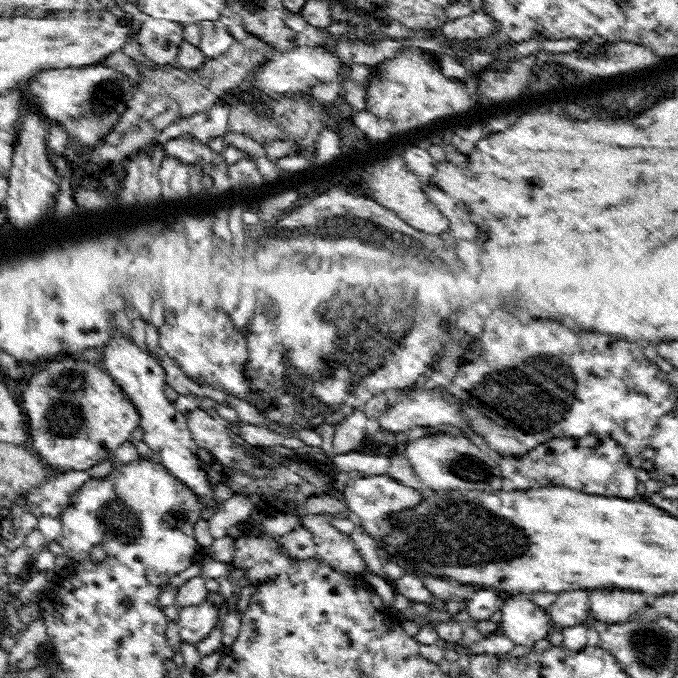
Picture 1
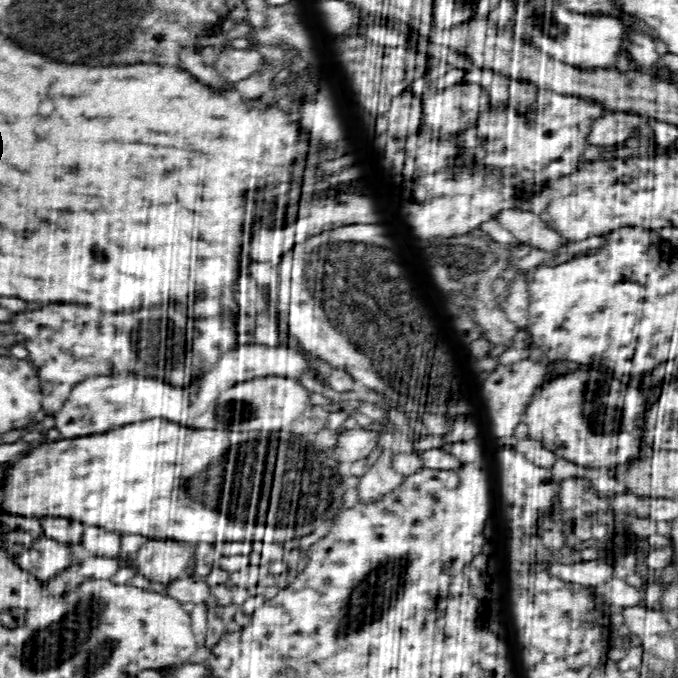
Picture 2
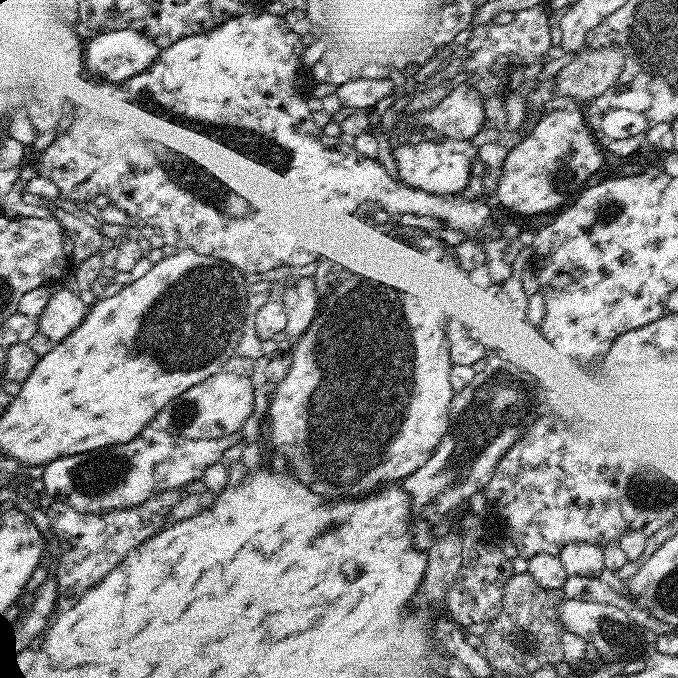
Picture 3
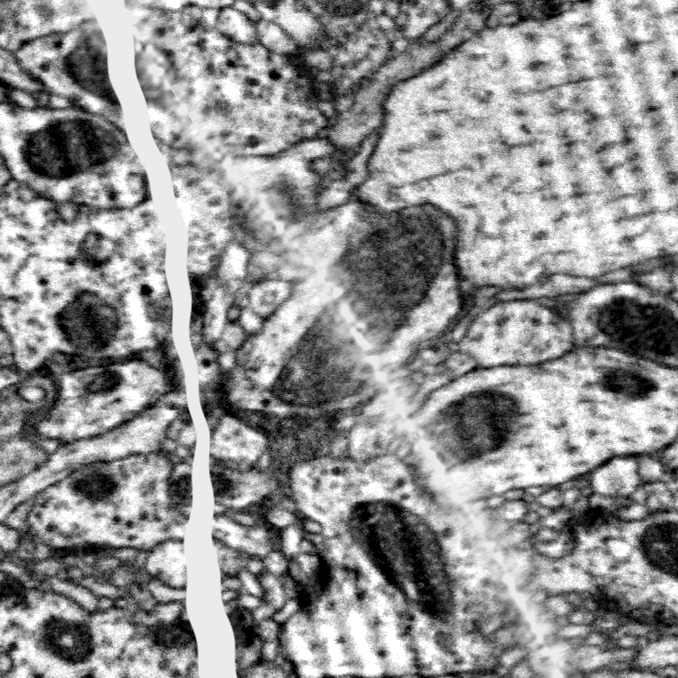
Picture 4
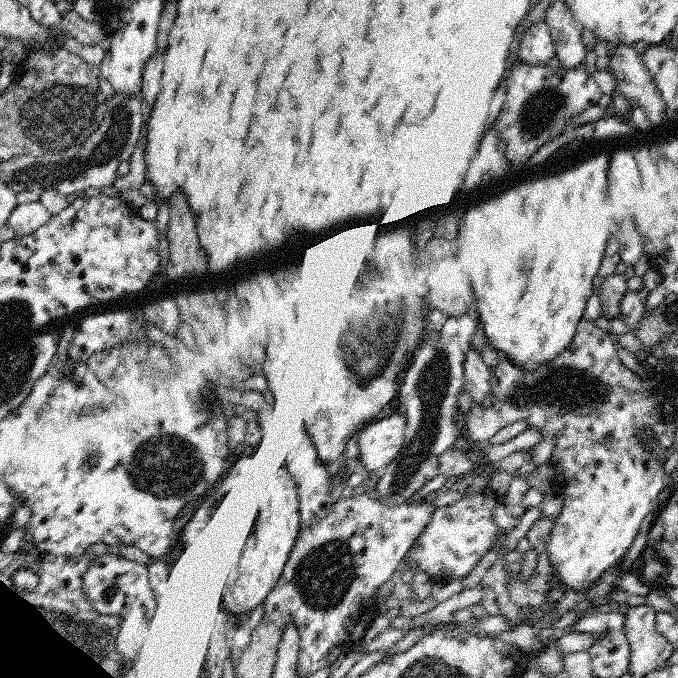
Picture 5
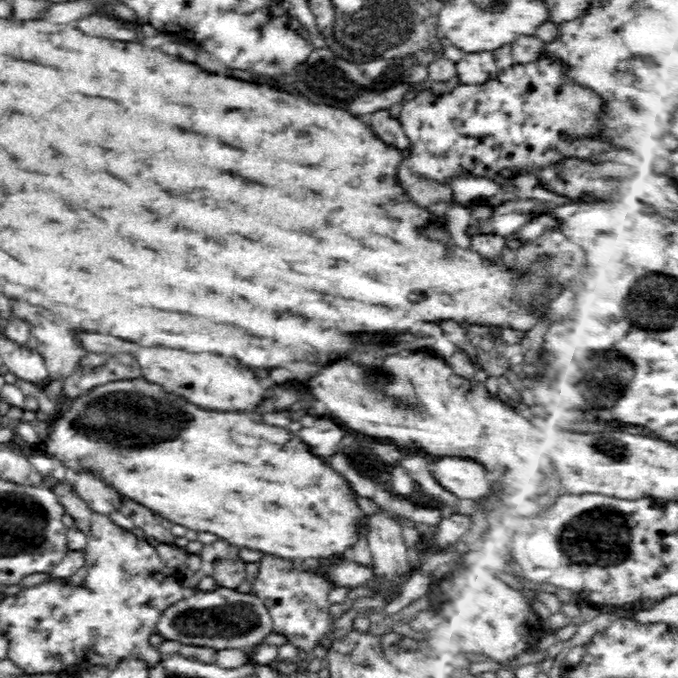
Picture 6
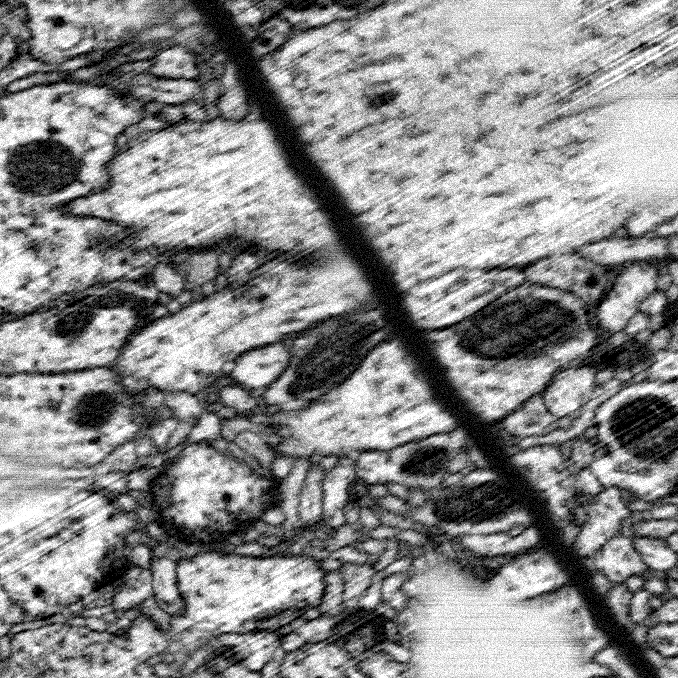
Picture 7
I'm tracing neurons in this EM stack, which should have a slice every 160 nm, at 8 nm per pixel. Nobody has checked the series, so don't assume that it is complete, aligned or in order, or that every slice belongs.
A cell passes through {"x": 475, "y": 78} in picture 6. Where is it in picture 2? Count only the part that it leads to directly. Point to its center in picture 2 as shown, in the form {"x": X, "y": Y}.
{"x": 449, "y": 110}

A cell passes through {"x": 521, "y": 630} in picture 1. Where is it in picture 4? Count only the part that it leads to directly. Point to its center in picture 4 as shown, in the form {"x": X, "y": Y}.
{"x": 618, "y": 478}

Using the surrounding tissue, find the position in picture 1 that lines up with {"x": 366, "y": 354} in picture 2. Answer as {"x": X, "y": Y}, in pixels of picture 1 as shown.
{"x": 349, "y": 394}

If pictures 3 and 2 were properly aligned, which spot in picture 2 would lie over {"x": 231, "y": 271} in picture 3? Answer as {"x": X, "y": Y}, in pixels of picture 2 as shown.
{"x": 351, "y": 500}

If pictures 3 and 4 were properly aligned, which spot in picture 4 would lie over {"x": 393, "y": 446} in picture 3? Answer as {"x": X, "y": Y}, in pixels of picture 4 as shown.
{"x": 386, "y": 219}

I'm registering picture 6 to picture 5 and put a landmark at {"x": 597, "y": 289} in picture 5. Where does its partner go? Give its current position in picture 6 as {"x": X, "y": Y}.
{"x": 219, "y": 553}

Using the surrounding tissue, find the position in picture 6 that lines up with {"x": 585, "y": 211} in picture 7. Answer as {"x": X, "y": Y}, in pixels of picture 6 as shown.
{"x": 93, "y": 299}

